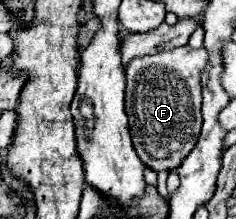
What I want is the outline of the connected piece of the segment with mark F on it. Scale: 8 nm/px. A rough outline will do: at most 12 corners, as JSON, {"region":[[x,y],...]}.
{"region":[[206,49],[126,65],[138,157],[174,171],[202,127]]}

